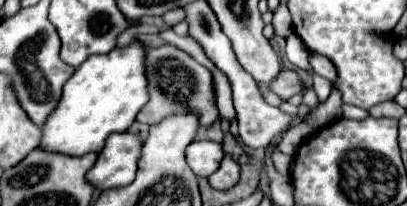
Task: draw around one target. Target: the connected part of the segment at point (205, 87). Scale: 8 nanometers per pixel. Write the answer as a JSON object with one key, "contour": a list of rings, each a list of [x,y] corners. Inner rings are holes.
{"contour":[[[164,44],[160,48],[148,48],[146,76],[148,76],[148,86],[150,86],[150,100],[138,112],[140,122],[156,124],[170,114],[180,114],[188,110],[196,110],[200,114],[202,126],[210,126],[218,118],[218,108],[214,106],[212,74],[208,68],[198,64],[190,54],[170,44]]]}

